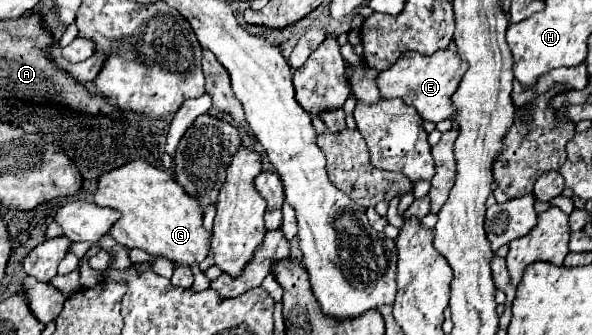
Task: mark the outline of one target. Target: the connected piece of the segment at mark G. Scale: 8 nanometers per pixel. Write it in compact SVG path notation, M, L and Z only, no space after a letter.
M143 160L101 174L95 204L115 208L123 214L109 234L127 248L141 248L151 256L161 256L181 266L199 264L209 254L211 234L203 228L201 204L193 196L187 196L173 174Z

